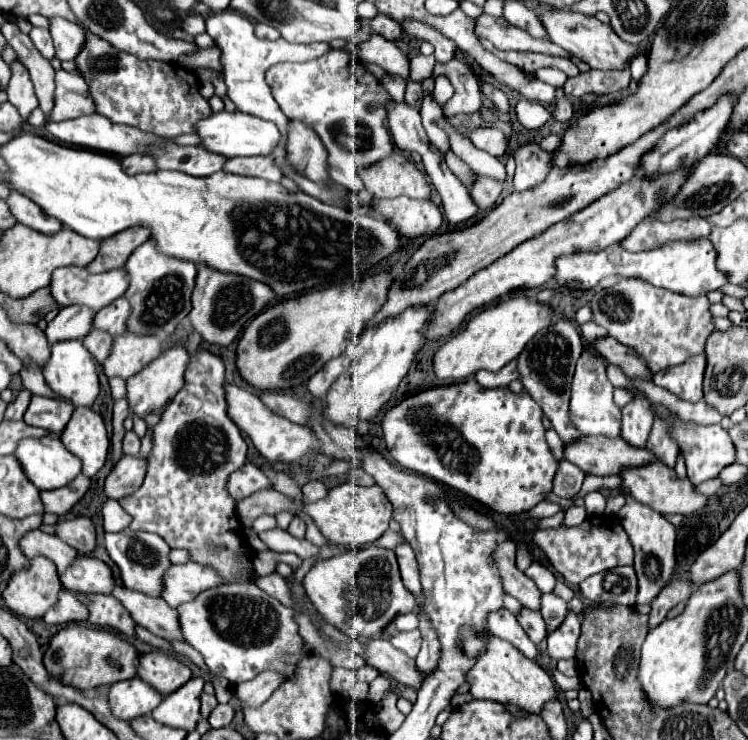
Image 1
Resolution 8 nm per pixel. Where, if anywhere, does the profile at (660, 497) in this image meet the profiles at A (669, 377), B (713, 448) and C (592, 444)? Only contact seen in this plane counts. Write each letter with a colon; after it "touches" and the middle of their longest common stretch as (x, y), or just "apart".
A: apart
B: touches (691, 481)
C: touches (638, 467)

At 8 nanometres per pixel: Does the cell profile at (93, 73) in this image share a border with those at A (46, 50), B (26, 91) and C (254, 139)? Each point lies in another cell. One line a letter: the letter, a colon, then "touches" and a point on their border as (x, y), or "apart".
A: apart
B: apart
C: touches (202, 119)

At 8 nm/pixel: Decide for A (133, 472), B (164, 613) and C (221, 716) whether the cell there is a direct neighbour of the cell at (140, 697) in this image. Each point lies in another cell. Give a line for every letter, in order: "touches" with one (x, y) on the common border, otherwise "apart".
A: apart
B: apart
C: apart

